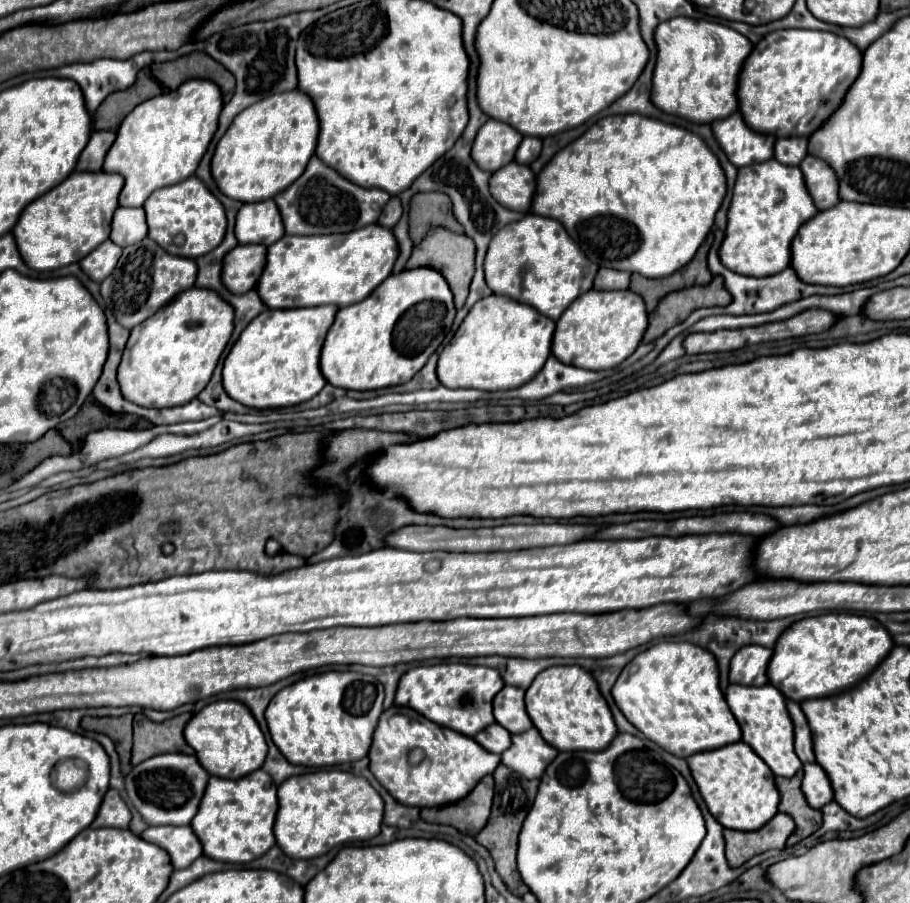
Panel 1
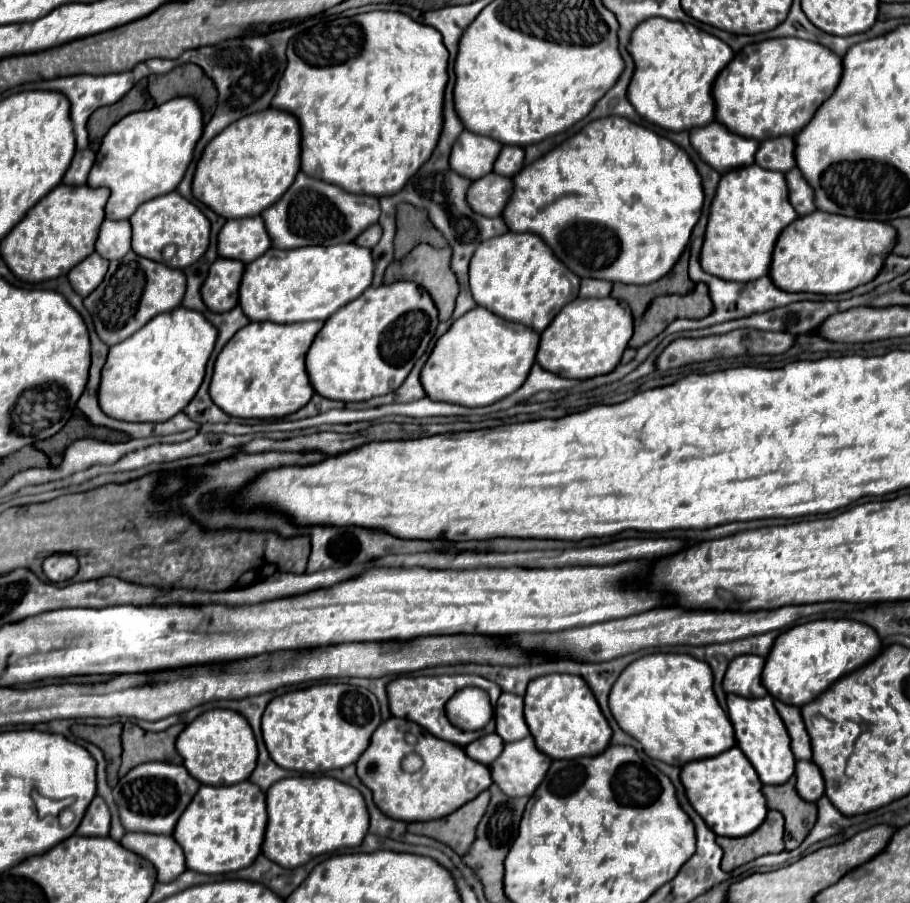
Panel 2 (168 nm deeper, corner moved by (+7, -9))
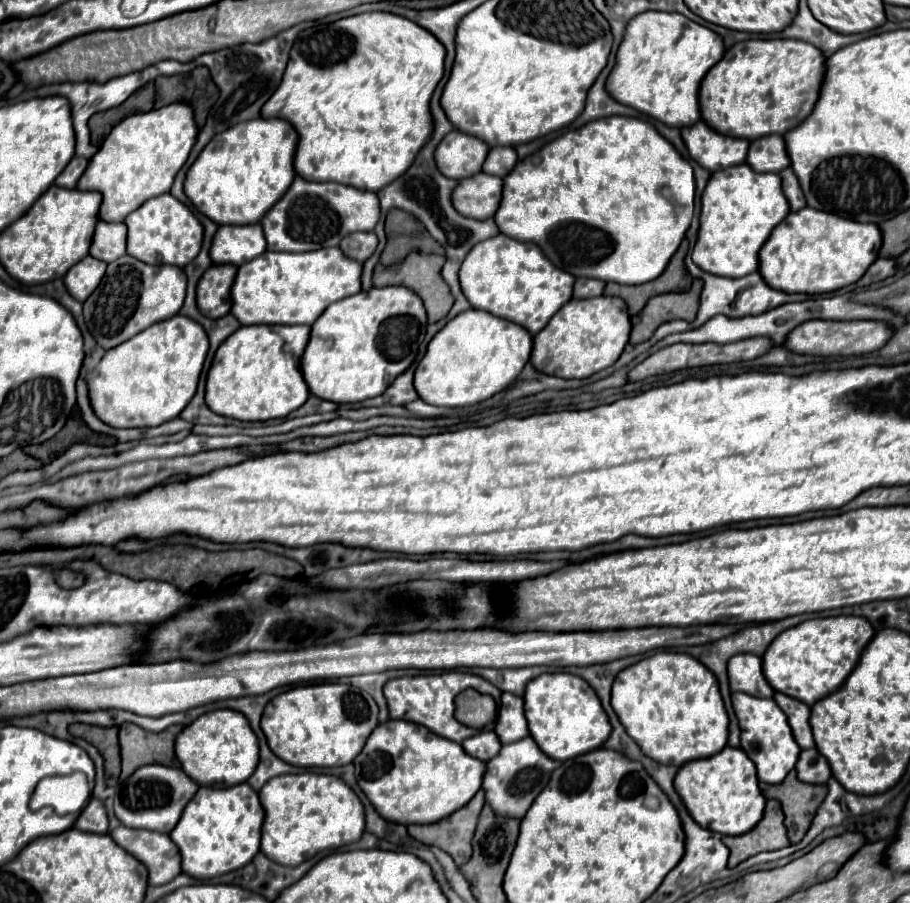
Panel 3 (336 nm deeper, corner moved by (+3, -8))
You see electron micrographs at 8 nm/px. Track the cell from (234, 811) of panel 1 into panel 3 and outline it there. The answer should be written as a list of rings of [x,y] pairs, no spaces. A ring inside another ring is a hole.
[[[246,782],[230,788],[198,788],[198,794],[188,802],[180,822],[170,832],[172,842],[182,854],[182,872],[192,878],[220,876],[246,866],[260,850],[260,830],[264,810]]]

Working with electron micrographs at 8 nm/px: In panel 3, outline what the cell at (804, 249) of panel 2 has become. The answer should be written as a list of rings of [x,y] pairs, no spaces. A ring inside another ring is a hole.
[[[802,208],[790,212],[772,230],[758,252],[758,270],[762,270],[762,278],[766,278],[774,290],[786,290],[790,294],[834,292],[864,276],[868,266],[876,260],[880,244],[882,234],[876,224],[858,224],[830,212]]]

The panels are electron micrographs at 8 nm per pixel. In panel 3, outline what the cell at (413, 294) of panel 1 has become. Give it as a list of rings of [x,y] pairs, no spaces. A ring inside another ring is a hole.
[[[404,286],[372,288],[368,292],[358,292],[350,298],[338,300],[336,304],[330,304],[312,324],[310,340],[306,344],[300,364],[302,376],[314,396],[336,404],[362,402],[380,396],[394,382],[394,378],[400,376],[414,362],[426,326],[428,322],[422,300],[410,288]]]

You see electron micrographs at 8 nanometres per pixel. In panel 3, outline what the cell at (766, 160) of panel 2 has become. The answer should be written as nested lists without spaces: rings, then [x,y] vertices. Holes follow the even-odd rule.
[[[778,134],[756,138],[750,142],[750,150],[746,156],[746,164],[754,172],[780,172],[790,166],[790,158],[786,154],[784,138]]]

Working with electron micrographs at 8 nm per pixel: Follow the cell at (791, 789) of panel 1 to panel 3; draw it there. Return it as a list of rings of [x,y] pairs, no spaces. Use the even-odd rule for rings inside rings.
[[[794,770],[778,786],[760,784],[760,790],[766,798],[776,798],[782,804],[790,844],[798,844],[804,838],[820,802],[826,798],[826,786],[804,784]]]

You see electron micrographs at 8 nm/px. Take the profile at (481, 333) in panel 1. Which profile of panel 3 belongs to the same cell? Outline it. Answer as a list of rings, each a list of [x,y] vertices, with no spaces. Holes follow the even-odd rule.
[[[466,310],[452,318],[430,340],[414,372],[418,396],[434,406],[472,406],[506,390],[522,372],[532,352],[532,336],[522,326],[482,310]]]

